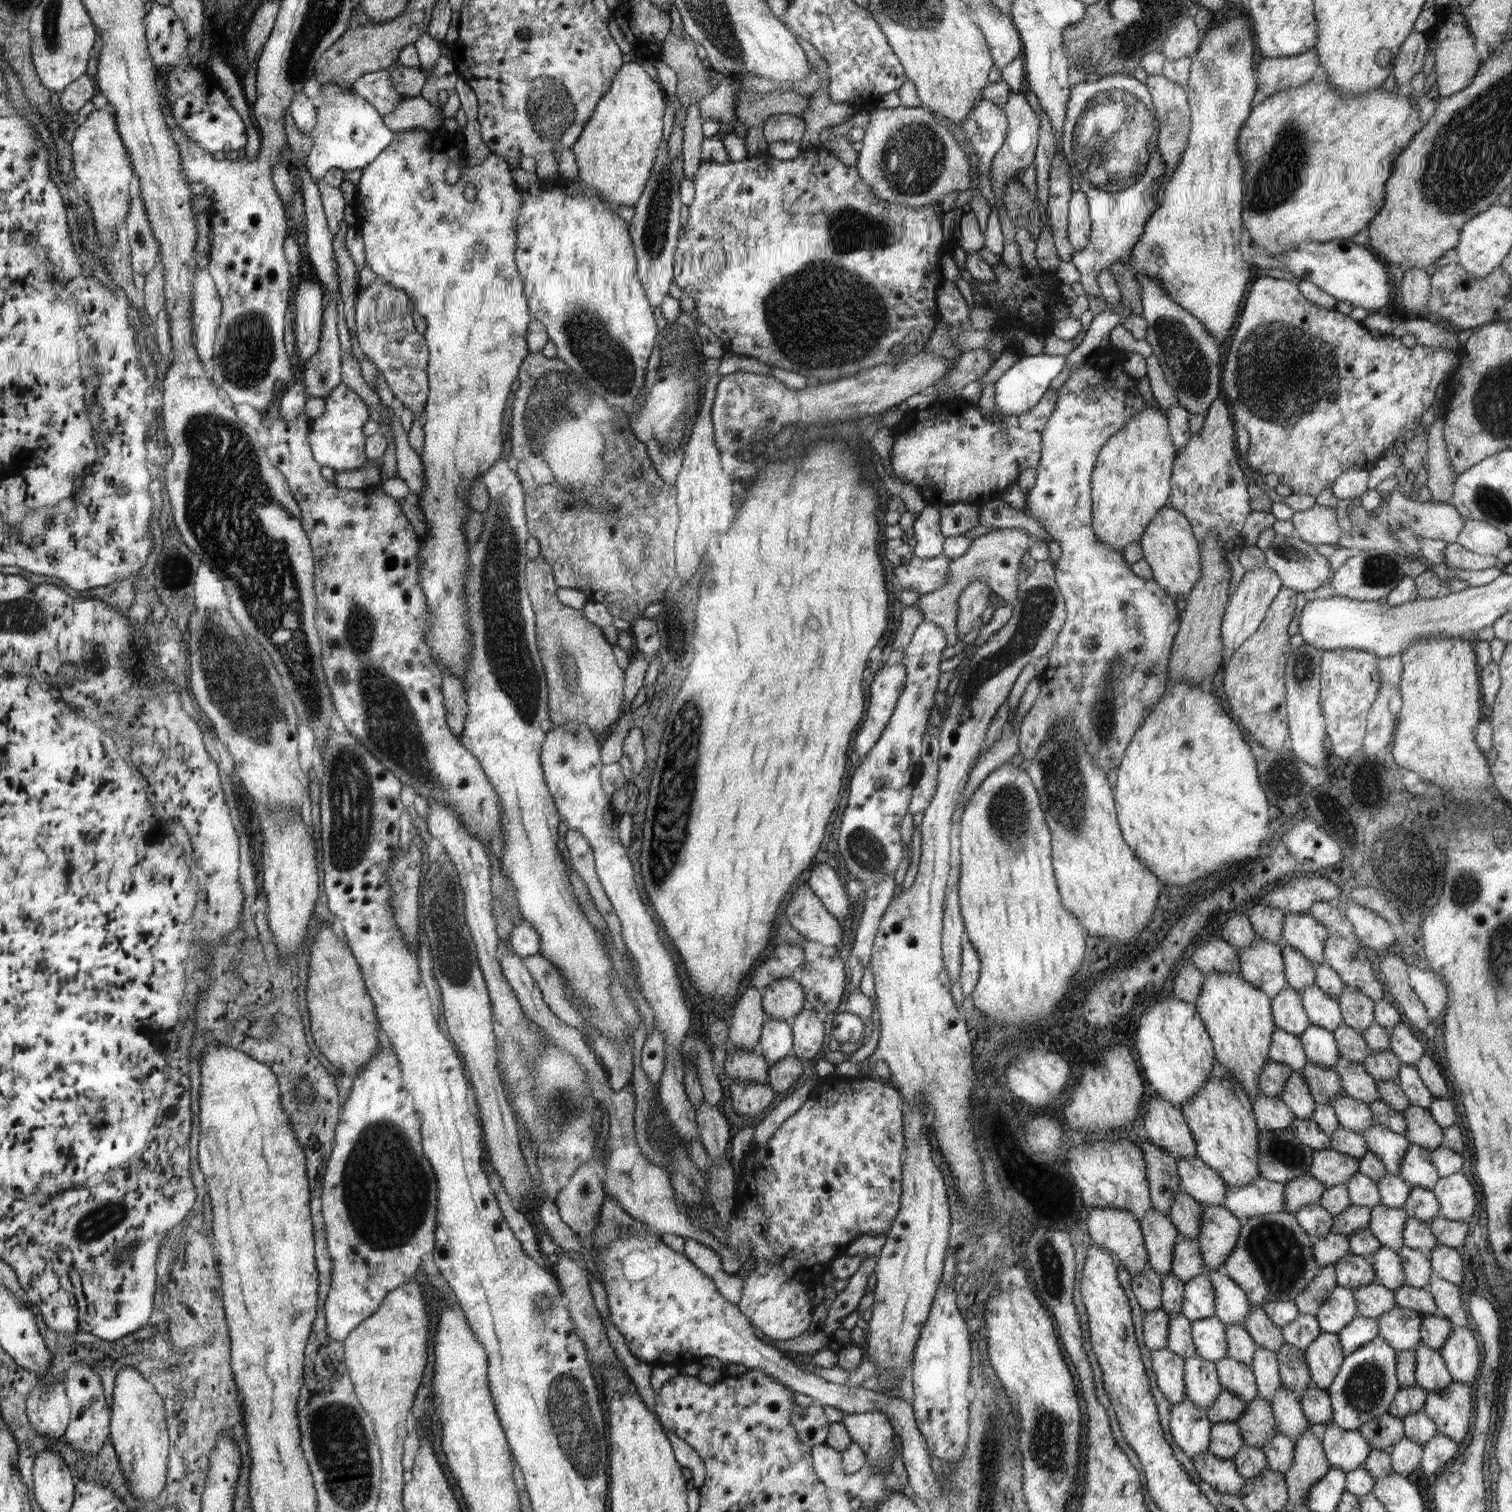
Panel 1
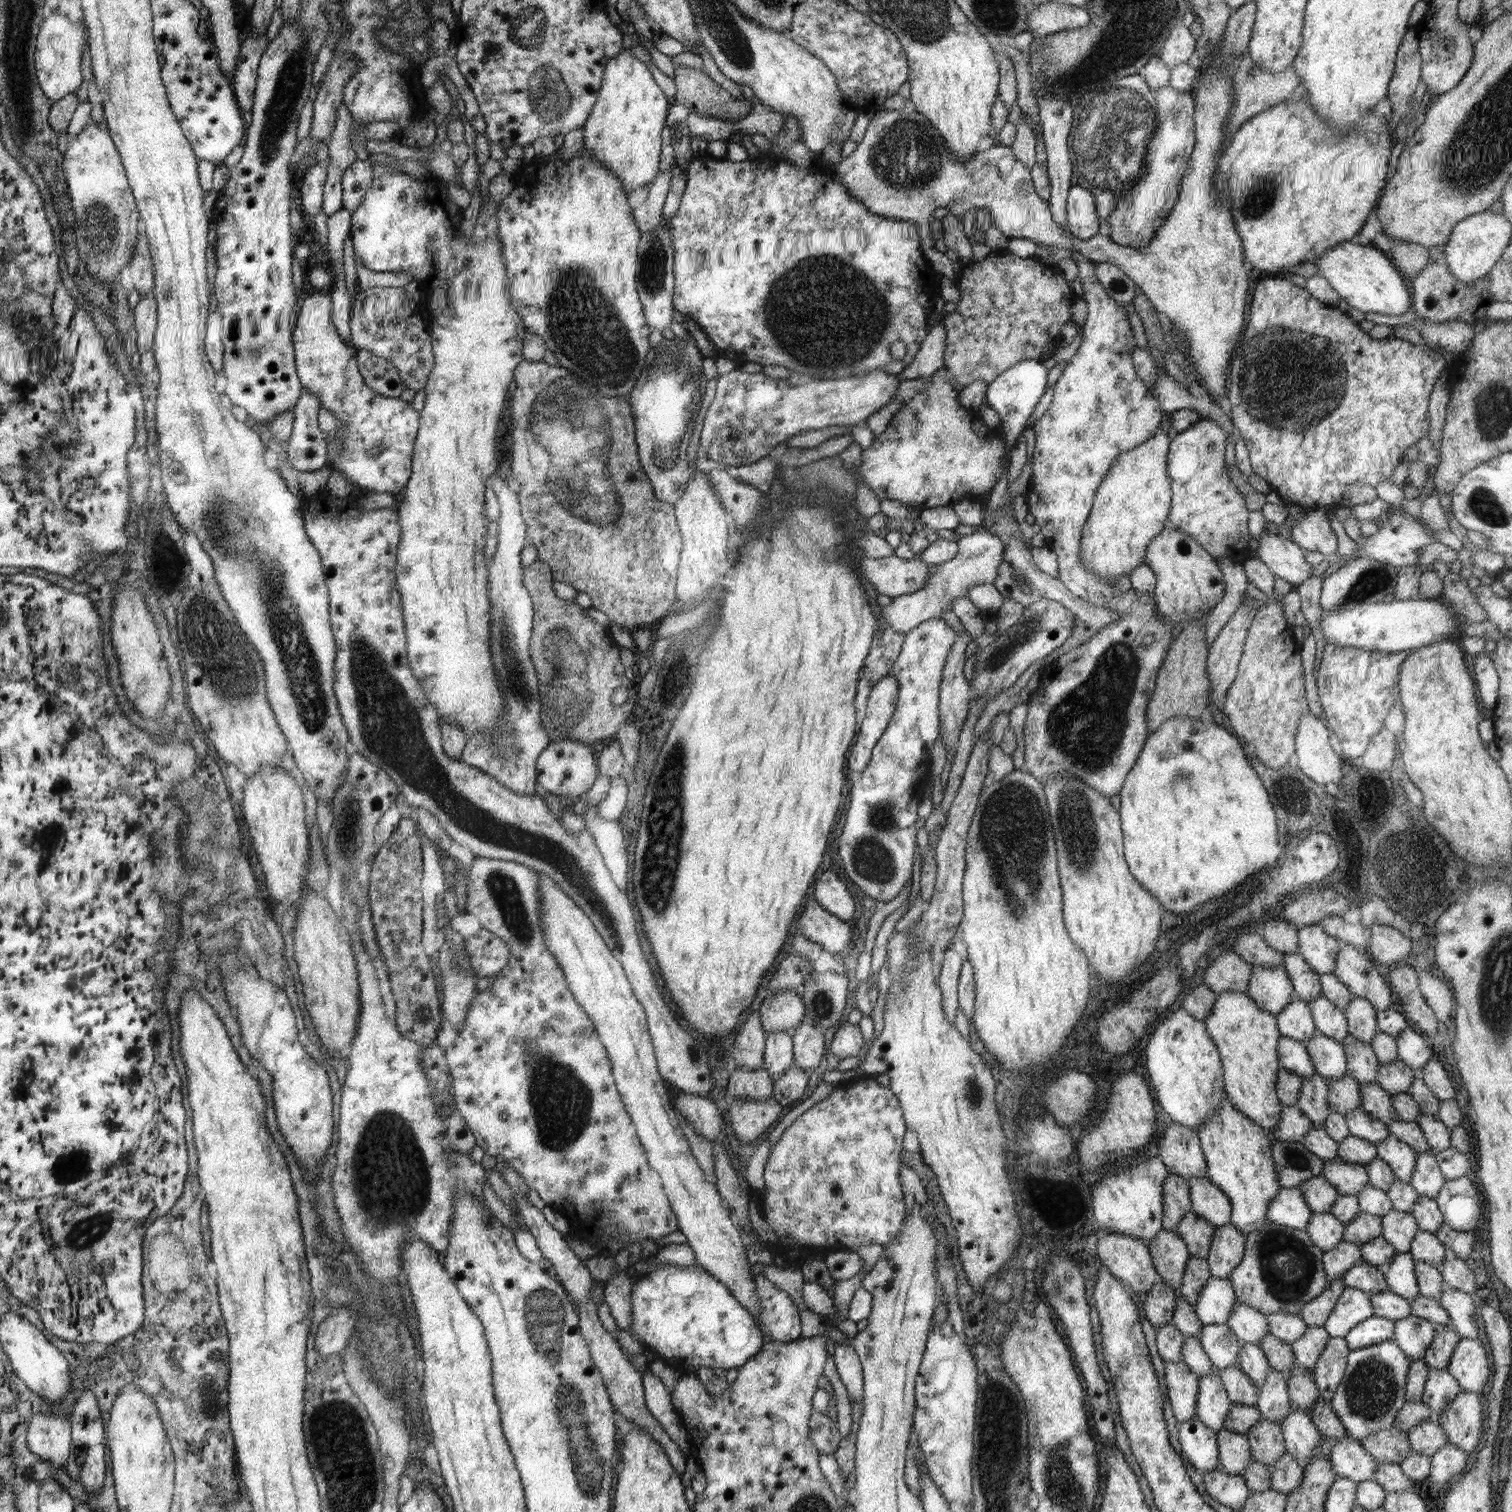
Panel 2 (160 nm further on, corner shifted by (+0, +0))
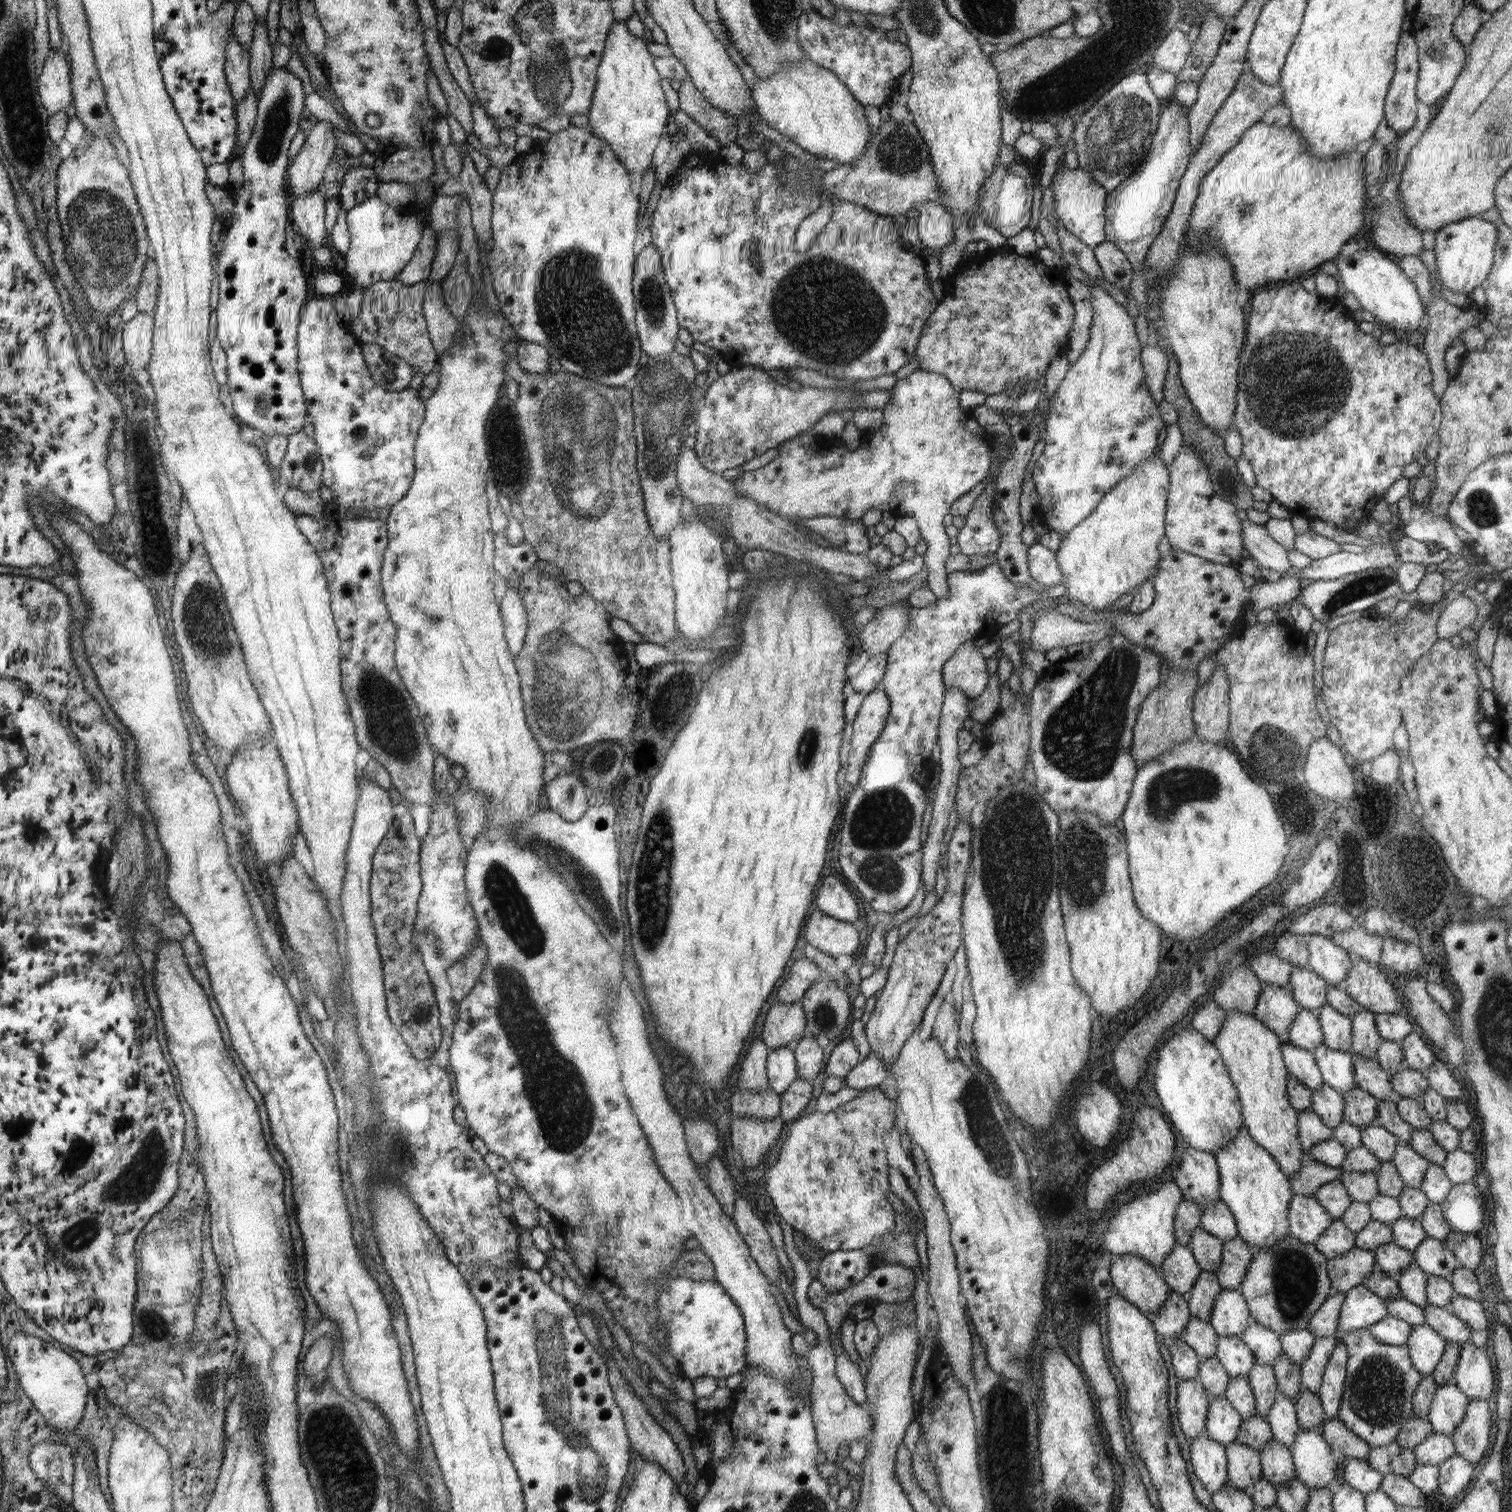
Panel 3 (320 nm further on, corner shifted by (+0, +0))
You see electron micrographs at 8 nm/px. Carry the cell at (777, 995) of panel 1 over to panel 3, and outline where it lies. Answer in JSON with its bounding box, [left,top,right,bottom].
[760,1001,807,1050]

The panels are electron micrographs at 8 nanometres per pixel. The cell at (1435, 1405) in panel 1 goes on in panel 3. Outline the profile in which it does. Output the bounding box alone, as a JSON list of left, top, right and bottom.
[1452,1400,1492,1465]

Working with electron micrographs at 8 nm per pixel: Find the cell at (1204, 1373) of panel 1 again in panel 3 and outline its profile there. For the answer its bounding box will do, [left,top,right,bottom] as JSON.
[1205,1397,1244,1447]

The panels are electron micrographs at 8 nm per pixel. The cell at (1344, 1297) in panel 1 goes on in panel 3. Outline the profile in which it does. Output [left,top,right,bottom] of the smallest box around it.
[1335,1285,1388,1339]

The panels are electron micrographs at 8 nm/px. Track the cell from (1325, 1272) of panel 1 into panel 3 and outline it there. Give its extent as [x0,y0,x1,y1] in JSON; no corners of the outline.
[1307,1288,1345,1338]

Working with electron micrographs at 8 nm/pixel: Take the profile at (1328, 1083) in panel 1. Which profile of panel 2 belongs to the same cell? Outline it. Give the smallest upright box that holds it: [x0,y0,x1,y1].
[1328,1074,1361,1115]

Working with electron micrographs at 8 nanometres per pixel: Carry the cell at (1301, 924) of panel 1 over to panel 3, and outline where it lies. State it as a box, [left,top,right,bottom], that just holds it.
[1307,936,1352,985]

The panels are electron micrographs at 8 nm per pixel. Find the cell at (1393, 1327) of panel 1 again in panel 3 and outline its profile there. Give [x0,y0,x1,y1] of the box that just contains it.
[1404,1324,1447,1376]

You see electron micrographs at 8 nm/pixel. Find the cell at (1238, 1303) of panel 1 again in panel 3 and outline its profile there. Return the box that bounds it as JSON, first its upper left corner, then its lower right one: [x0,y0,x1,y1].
[1241,1320,1283,1367]

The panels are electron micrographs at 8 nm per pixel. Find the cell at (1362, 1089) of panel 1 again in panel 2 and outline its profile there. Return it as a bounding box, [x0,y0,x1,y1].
[1361,1082,1398,1125]

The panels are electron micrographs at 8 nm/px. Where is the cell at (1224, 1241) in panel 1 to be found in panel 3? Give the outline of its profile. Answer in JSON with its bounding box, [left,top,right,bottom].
[1216,1236,1254,1290]

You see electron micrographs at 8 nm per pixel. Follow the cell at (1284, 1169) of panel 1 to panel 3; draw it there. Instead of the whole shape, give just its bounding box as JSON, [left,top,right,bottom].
[1289,1152,1342,1197]

